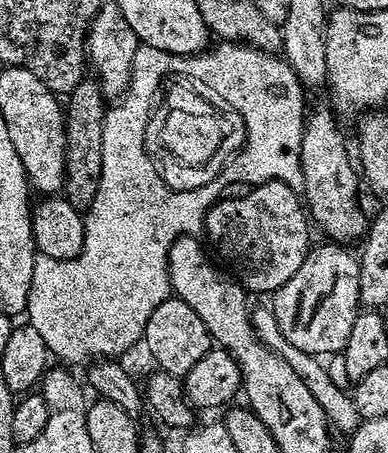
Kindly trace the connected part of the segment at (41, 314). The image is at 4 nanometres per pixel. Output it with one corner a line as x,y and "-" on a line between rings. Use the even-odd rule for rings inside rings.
220,40
219,46
208,48
206,51
192,55
190,57
178,57
175,53
166,53
160,49
154,49
148,45
140,44
137,55
133,59
133,71
131,72
131,87
127,90
125,96
118,103
106,110
103,118
103,150
101,151
101,187
97,187
97,199
93,199
91,208
86,210
85,220
83,223
83,230
85,230
85,239
83,240
83,250
68,261
54,261
42,255
36,256
35,266
33,267
33,279
29,287
29,295
27,296
27,308
25,310
25,317
29,325
36,329
37,334
41,335
47,346
48,354
52,358
60,357
68,366
73,365
82,366
84,363
90,362
92,359
119,359
122,358
122,353
127,353
136,344
137,346
142,342
143,332
147,326
149,315
153,315
153,311
162,301
167,300
172,296
171,291
171,276
167,273
167,256
171,250
171,245
179,238
188,235
195,235
204,228
205,218
208,209
220,200
228,192
230,185
235,185
238,181
244,181
244,186
254,187
260,185
263,181
274,178
277,181
283,181
289,186
299,187
303,183
303,172
301,171
301,139
303,138
303,126
305,124
305,108
303,109
303,96
305,90
299,83
299,77
292,71
291,66
287,64
282,56
272,55
269,53
262,53
259,49
253,49
250,45
236,43
234,41
-
163,75
181,76
188,82
196,81
196,86
202,87
206,92
212,94
216,99
223,99
226,95
227,89
231,93
235,93
239,89
239,97
232,99
230,108
238,111
234,114
233,120
220,122
218,140
220,142
227,141
227,149
223,149
219,153
219,161
215,161
211,165
211,169
215,174
202,185
198,180
191,181
191,187
177,187
173,183
169,183
169,179
157,179
153,175
151,165
147,163
147,159
143,157
143,124
144,118
150,115
149,99
153,99
155,90
159,88
159,80
-
243,125
243,133
235,134
235,128
239,129

